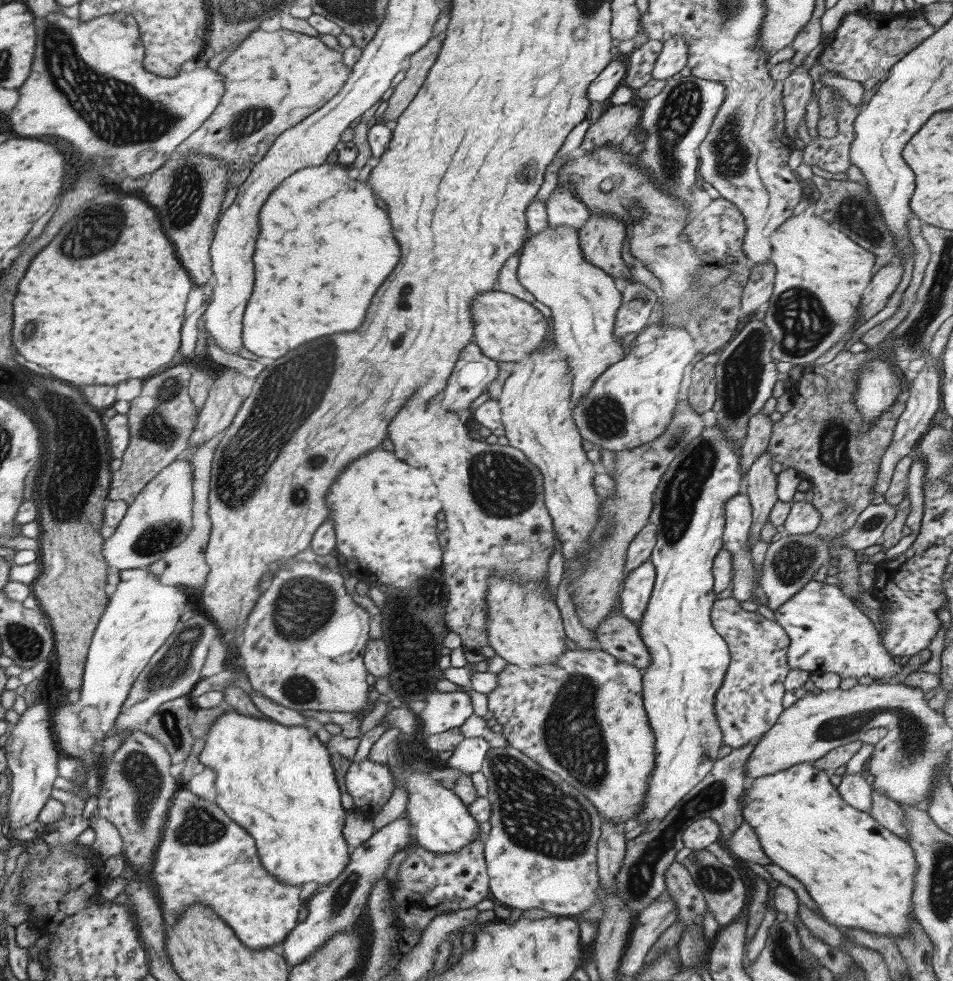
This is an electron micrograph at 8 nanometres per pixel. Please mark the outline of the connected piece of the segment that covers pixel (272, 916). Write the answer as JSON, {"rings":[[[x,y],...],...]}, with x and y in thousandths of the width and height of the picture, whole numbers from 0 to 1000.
{"rings":[[[193,803],[182,810],[177,820],[176,834],[164,869],[161,896],[166,905],[169,924],[184,932],[187,938],[197,924],[211,922],[222,926],[258,962],[260,966],[275,966],[294,962],[311,944],[311,936],[318,918],[315,917],[317,903],[302,903],[292,899],[285,891],[281,891],[273,881],[273,874],[260,847],[244,837],[227,819],[210,813]]]}

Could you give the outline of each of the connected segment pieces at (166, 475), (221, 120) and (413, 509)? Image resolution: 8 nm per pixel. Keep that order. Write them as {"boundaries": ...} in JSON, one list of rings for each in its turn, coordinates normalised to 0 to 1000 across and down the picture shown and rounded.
{"boundaries":[[[[198,469],[182,470],[171,477],[134,516],[120,544],[108,552],[107,565],[119,581],[155,578],[168,571],[174,561],[187,557],[203,537],[204,488]]],[[[300,30],[265,31],[239,57],[229,70],[235,77],[235,96],[212,128],[205,133],[187,151],[187,157],[220,157],[234,162],[243,176],[252,171],[264,171],[281,156],[285,146],[299,133],[311,128],[339,109],[355,96],[368,74],[360,64],[360,50],[346,50],[335,39]]],[[[390,459],[382,467],[374,467],[357,483],[344,502],[345,530],[350,533],[352,561],[358,573],[378,593],[386,596],[405,595],[419,600],[431,600],[443,589],[458,585],[465,575],[465,561],[458,534],[464,511],[452,483],[420,471],[407,459]]]]}

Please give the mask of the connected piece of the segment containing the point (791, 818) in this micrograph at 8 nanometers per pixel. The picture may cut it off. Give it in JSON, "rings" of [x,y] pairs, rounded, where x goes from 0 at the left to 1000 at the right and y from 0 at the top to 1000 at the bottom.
{"rings":[[[841,777],[838,780],[830,781],[825,785],[812,789],[805,789],[804,791],[796,791],[783,797],[783,803],[780,806],[780,823],[778,824],[778,831],[780,838],[785,839],[795,851],[797,856],[797,863],[802,865],[802,870],[806,872],[810,882],[817,883],[823,886],[835,897],[844,901],[846,907],[850,911],[850,915],[857,922],[858,927],[863,930],[865,938],[872,943],[877,943],[880,947],[905,947],[912,951],[919,951],[928,953],[932,956],[950,955],[956,951],[956,940],[961,937],[959,935],[959,920],[957,920],[958,907],[961,900],[961,887],[963,887],[963,880],[961,880],[961,872],[959,865],[953,861],[951,855],[938,851],[935,846],[928,844],[918,834],[915,834],[913,829],[900,826],[892,822],[880,808],[880,805],[871,798],[871,788],[856,783],[852,777]]]}

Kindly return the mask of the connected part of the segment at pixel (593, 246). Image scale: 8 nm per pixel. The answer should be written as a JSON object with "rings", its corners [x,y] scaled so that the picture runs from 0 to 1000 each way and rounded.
{"rings":[[[619,219],[608,232],[608,246],[617,267],[634,275],[643,284],[661,285],[661,273],[653,264],[653,251],[658,243],[656,228],[642,219]]]}

